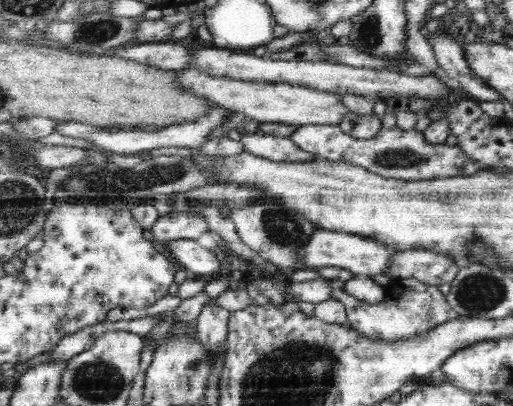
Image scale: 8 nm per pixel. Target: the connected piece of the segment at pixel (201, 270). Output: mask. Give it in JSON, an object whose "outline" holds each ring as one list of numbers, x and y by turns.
{"outline":[[174,239,164,244,172,258,182,266,190,276,210,277,218,275,220,261,212,250,206,249,196,239]]}

